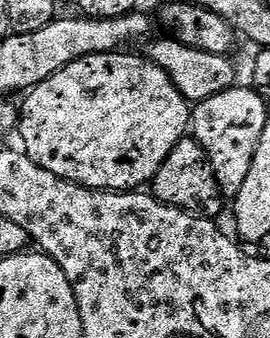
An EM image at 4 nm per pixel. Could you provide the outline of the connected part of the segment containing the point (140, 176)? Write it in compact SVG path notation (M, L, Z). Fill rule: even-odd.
M124 50L103 52L102 54L87 56L78 62L70 62L70 66L58 70L58 74L46 78L46 82L42 82L38 87L31 89L23 97L23 100L25 99L24 108L22 104L19 109L18 137L20 136L21 142L24 143L22 145L24 155L34 162L38 162L38 166L42 166L42 170L50 170L50 174L68 180L71 184L81 184L83 188L94 188L102 192L131 192L151 185L152 179L158 174L158 170L162 166L162 162L166 162L170 150L174 150L174 146L178 146L178 142L189 135L190 104L174 86L174 82L170 82L170 78L166 78L166 74L161 68L151 64L143 55L127 56L128 54Z

